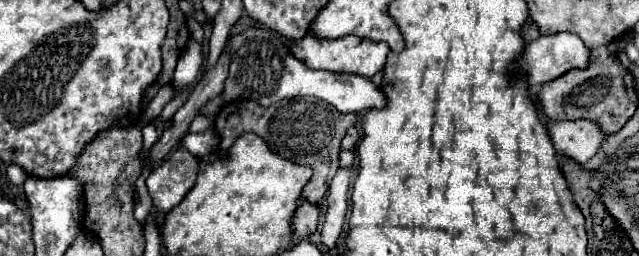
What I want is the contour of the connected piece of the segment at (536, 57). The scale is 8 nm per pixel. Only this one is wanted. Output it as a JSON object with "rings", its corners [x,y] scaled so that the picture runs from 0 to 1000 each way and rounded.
{"rings":[[[876,125],[861,141],[845,141],[823,180],[814,258],[826,289],[826,328],[861,320],[895,266],[923,258],[923,195],[914,180],[901,133]]]}

